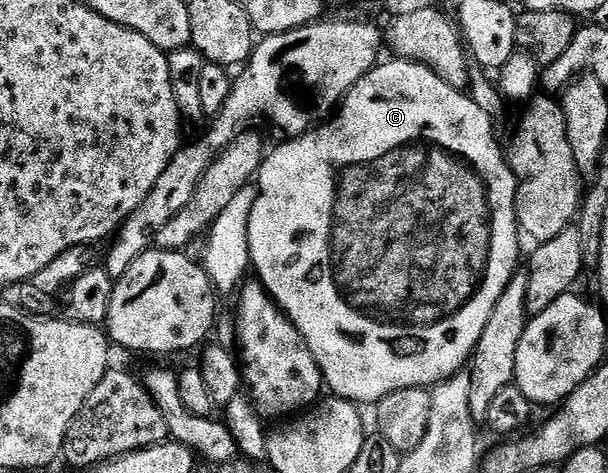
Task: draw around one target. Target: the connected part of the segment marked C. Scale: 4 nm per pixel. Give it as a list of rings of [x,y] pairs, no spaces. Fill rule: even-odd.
[[[392,58],[389,61],[389,64],[381,63],[373,68],[372,71],[366,73],[349,90],[348,95],[344,97],[339,105],[338,113],[340,112],[340,116],[333,115],[331,117],[333,120],[329,124],[321,123],[319,126],[305,132],[302,136],[285,139],[283,141],[285,144],[280,144],[273,152],[271,149],[267,153],[264,165],[261,166],[258,173],[258,191],[254,202],[254,210],[250,214],[250,226],[248,227],[248,241],[250,242],[250,254],[252,255],[251,267],[254,269],[255,275],[260,283],[263,284],[264,289],[272,295],[276,305],[290,318],[290,322],[294,322],[294,326],[300,331],[302,338],[306,338],[306,346],[310,346],[310,354],[314,354],[314,358],[318,362],[320,372],[324,376],[327,391],[333,397],[350,400],[357,406],[365,406],[364,404],[375,406],[379,404],[382,398],[407,388],[426,388],[431,390],[436,385],[459,373],[471,361],[472,352],[478,346],[478,338],[482,338],[482,330],[486,330],[486,322],[490,322],[490,314],[494,314],[494,306],[498,306],[498,298],[502,298],[502,290],[506,290],[510,278],[518,270],[519,264],[516,263],[520,260],[520,240],[522,241],[520,226],[516,222],[516,175],[512,172],[511,163],[506,159],[505,149],[503,152],[500,149],[499,142],[496,141],[495,131],[497,129],[494,127],[491,118],[482,112],[481,107],[475,105],[468,94],[465,94],[461,89],[451,88],[449,84],[442,82],[442,78],[438,78],[438,74],[431,72],[426,65],[418,64],[414,60],[402,60],[399,58]]]

